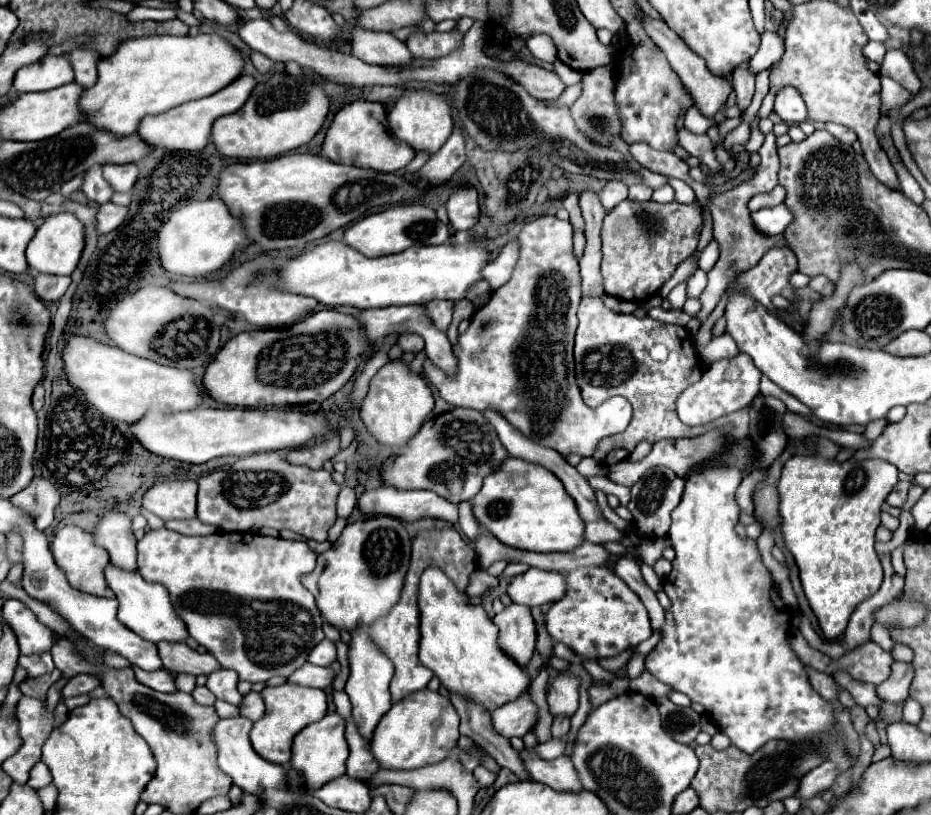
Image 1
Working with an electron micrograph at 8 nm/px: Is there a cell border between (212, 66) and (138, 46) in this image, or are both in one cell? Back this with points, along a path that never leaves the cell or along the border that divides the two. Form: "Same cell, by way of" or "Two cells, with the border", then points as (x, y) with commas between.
Same cell, by way of (193, 66), (157, 47)

